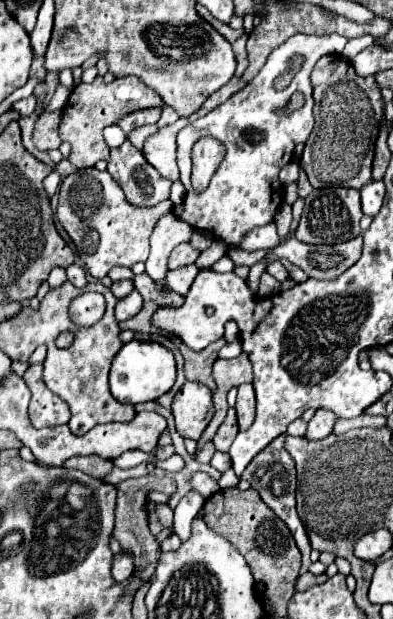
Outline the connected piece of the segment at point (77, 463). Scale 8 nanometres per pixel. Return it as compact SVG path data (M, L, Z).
M73 457L69 461L65 461L63 467L67 469L77 469L77 471L83 471L94 478L101 478L105 467L108 467L108 473L113 468L112 461L105 461L101 457Z

